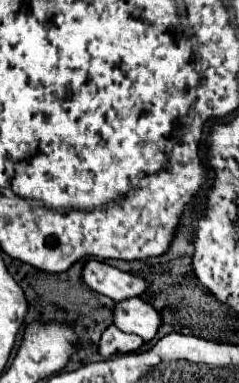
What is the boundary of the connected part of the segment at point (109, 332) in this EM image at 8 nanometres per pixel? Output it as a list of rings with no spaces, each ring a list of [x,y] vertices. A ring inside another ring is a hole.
[[[109,326],[99,340],[99,354],[103,358],[109,358],[111,354],[127,354],[139,350],[143,340],[135,334],[125,334],[115,326]]]

